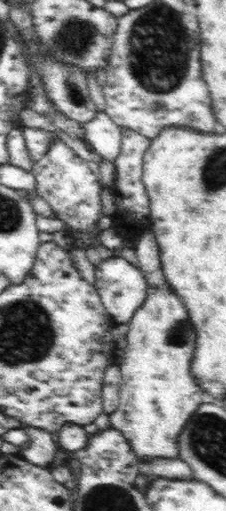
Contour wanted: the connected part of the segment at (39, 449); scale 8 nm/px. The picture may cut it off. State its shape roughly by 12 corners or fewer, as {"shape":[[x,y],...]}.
{"shape":[[23,426],[29,450],[19,456],[32,464],[50,468],[57,443],[51,433]]}

